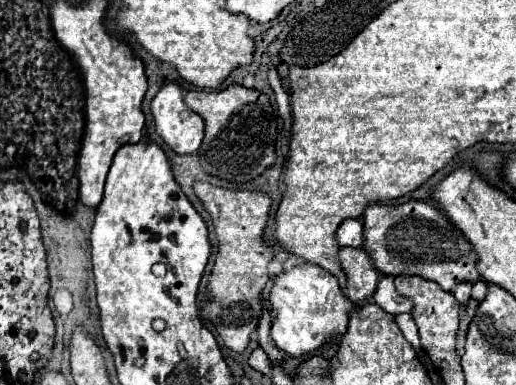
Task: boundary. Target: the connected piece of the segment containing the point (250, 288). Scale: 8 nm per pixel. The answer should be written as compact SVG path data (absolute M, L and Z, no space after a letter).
M204 181L194 183L194 193L210 213L218 237L218 255L208 283L210 299L204 307L204 317L214 325L228 349L242 353L248 347L252 331L258 329L262 289L270 277L268 263L274 259L274 249L264 241L272 199L262 191L224 189Z

